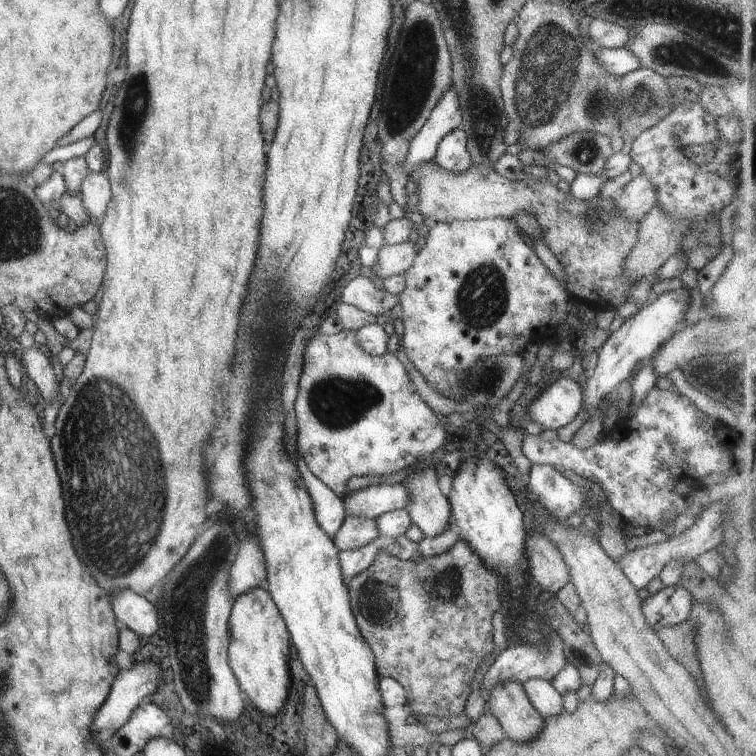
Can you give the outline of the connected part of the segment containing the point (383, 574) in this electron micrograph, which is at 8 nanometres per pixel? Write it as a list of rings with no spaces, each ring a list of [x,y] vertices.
[[[461,538],[453,546],[449,546],[447,543],[445,549],[438,555],[421,557],[418,562],[413,562],[411,559],[400,561],[399,558],[391,556],[389,552],[379,550],[375,554],[373,562],[365,570],[346,580],[350,609],[363,640],[369,644],[369,648],[374,654],[377,674],[392,678],[403,686],[406,692],[406,703],[410,706],[413,714],[447,718],[463,713],[463,707],[471,691],[470,687],[474,673],[480,667],[481,662],[494,651],[493,634],[491,634],[493,632],[491,629],[491,616],[495,614],[495,611],[500,611],[501,609],[499,597],[497,596],[498,580],[499,576],[495,572],[489,572],[483,566],[483,562],[479,560],[479,556],[473,554],[471,548],[467,546],[467,542]]]

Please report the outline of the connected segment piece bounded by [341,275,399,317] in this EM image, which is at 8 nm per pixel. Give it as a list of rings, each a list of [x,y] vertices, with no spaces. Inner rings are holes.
[[[358,275],[341,290],[341,302],[380,317],[388,313],[395,304],[399,304],[399,297],[379,290],[369,277]]]

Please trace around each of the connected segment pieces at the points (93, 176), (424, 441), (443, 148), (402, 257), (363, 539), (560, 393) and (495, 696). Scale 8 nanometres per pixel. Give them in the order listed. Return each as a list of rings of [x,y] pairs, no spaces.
[[[88,172],[80,184],[81,202],[90,216],[97,218],[97,222],[103,218],[111,198],[109,186],[103,172]]]
[[[343,330],[334,335],[323,336],[321,332],[316,332],[312,338],[307,340],[307,344],[303,350],[303,364],[301,367],[300,381],[298,381],[297,394],[293,404],[293,410],[296,420],[296,450],[297,458],[303,458],[307,464],[309,472],[318,478],[329,490],[342,497],[347,493],[344,483],[351,476],[363,476],[367,474],[381,476],[391,474],[401,468],[406,468],[417,460],[423,460],[425,456],[429,456],[433,451],[440,447],[448,446],[448,436],[443,428],[443,424],[439,422],[437,414],[431,411],[431,408],[421,400],[419,394],[415,392],[413,384],[409,379],[406,371],[403,369],[401,362],[393,355],[385,351],[380,355],[367,354],[363,352],[357,342],[355,342],[355,332]]]
[[[453,129],[439,140],[435,156],[431,161],[439,168],[455,174],[468,170],[471,157],[466,144],[467,137],[463,130]]]
[[[408,241],[393,245],[383,244],[377,252],[377,264],[370,271],[373,276],[382,279],[401,275],[409,268],[416,254],[415,246]]]
[[[346,516],[332,541],[338,551],[355,550],[369,544],[379,535],[375,519]]]
[[[561,376],[527,404],[526,413],[529,420],[539,424],[541,429],[557,430],[577,416],[582,402],[579,384],[567,376]]]
[[[513,680],[495,684],[487,692],[485,702],[489,714],[497,719],[507,739],[525,742],[541,734],[544,718],[530,703],[522,684],[517,684]]]

